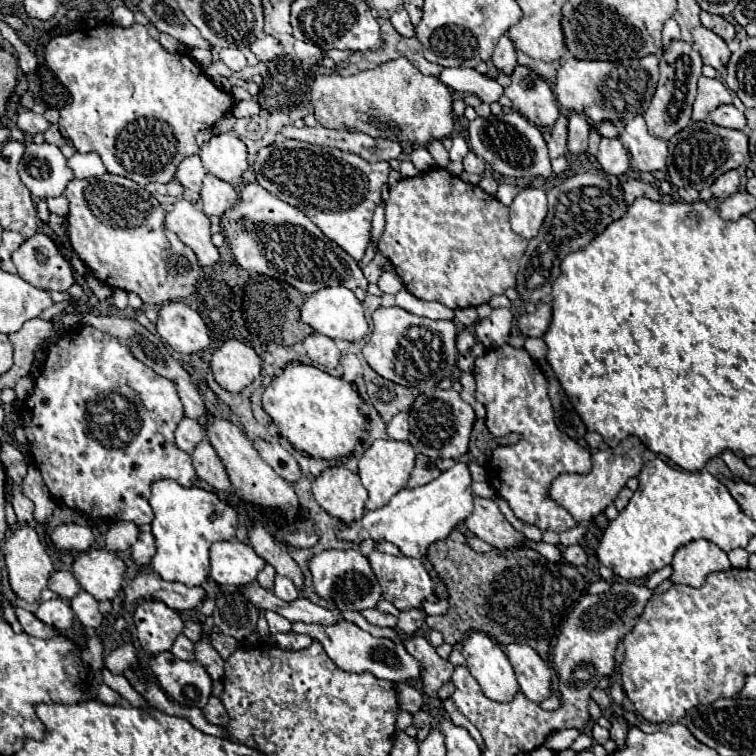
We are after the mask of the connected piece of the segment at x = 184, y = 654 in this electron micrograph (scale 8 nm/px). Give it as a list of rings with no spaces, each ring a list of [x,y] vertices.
[[[179,635],[179,639],[175,639],[171,653],[173,653],[175,657],[179,657],[179,659],[185,659],[185,661],[193,661],[193,659],[195,659],[193,643],[191,643],[185,635]]]

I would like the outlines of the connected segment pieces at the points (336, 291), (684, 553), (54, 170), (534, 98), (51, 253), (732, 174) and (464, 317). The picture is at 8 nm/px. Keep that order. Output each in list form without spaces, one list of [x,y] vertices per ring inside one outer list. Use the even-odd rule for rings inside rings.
[[[339,285],[337,287],[325,287],[325,289],[309,295],[301,307],[301,321],[311,325],[317,333],[321,333],[325,337],[343,339],[343,341],[359,341],[369,331],[361,303],[355,299],[353,291],[339,287]]]
[[[697,539],[675,551],[671,567],[673,575],[669,579],[673,583],[701,587],[709,573],[727,571],[731,563],[727,559],[727,553],[721,551],[715,543],[707,539]]]
[[[27,143],[23,159],[19,163],[19,175],[29,193],[37,199],[57,197],[73,179],[73,171],[67,167],[67,159],[57,145]]]
[[[515,67],[511,73],[511,85],[505,89],[505,97],[509,97],[513,107],[535,125],[551,127],[559,117],[553,91],[549,89],[547,81],[531,67]]]
[[[35,233],[11,255],[17,275],[43,291],[67,291],[73,285],[73,267],[57,245],[43,233]]]
[[[727,171],[723,173],[713,185],[711,191],[717,199],[723,199],[727,195],[733,195],[735,191],[739,191],[739,173],[737,171]]]
[[[467,307],[467,309],[457,309],[455,311],[455,321],[459,321],[459,323],[463,323],[465,327],[471,327],[471,325],[475,325],[477,323],[477,311],[473,309],[473,307]]]

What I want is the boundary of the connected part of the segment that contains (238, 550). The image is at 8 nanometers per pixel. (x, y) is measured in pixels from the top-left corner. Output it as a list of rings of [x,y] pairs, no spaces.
[[[237,539],[211,545],[211,577],[219,585],[241,587],[253,583],[263,565],[265,561],[253,551],[253,547]]]

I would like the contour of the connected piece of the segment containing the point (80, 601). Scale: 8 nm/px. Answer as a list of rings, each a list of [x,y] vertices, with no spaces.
[[[81,591],[71,599],[71,609],[75,613],[75,617],[85,625],[85,627],[99,627],[103,621],[103,615],[99,613],[97,601],[87,593]]]

